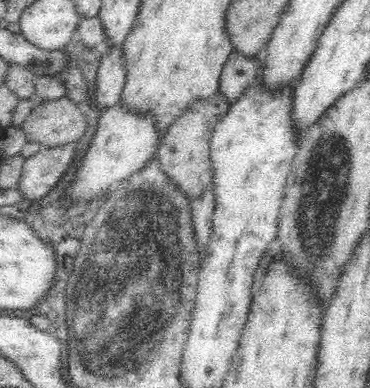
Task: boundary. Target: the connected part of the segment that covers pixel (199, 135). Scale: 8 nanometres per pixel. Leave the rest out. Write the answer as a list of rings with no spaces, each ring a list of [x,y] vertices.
[[[216,90],[210,97],[192,100],[166,129],[156,157],[160,159],[162,170],[190,199],[198,197],[213,182],[211,133],[218,118],[226,113],[229,105],[230,98],[222,90]]]

